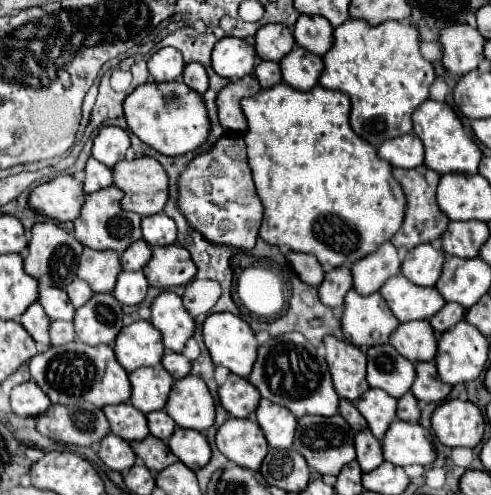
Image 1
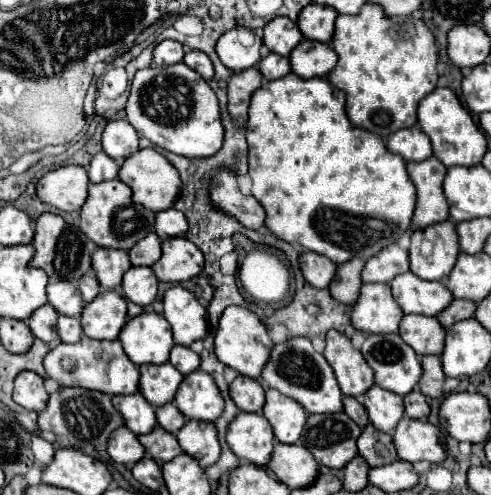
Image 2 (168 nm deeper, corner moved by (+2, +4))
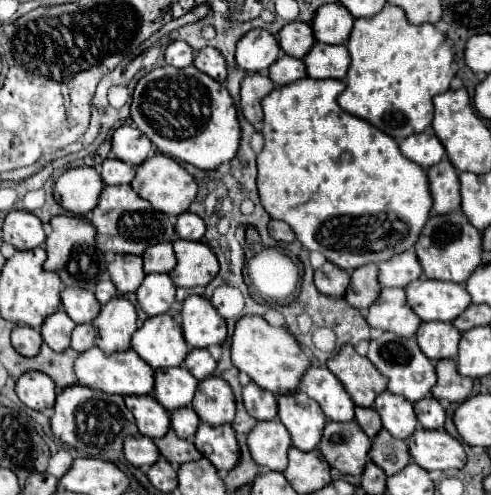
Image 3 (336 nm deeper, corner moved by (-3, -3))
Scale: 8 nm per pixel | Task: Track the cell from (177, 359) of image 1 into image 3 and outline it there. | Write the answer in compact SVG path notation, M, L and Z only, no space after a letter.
M191 349L187 359L183 361L183 367L189 367L189 371L201 381L215 371L217 361L211 357L207 349Z

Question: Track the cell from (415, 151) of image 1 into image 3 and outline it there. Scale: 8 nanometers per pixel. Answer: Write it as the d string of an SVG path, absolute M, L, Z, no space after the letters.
M429 129L423 133L417 133L417 135L409 135L407 139L403 139L399 143L399 147L405 157L415 161L423 169L429 169L431 165L439 163L445 155L445 147L437 139L437 135Z

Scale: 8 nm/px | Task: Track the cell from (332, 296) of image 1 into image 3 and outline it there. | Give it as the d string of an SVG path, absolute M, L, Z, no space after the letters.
M377 265L359 267L353 271L349 289L345 293L345 299L349 305L353 305L357 309L369 309L377 301L377 297L381 293L377 273L379 273Z

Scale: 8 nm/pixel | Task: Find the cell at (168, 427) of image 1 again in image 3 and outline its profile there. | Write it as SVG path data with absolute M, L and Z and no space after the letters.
M183 407L181 411L171 411L171 427L181 439L193 439L197 427L199 427L199 417L191 407Z

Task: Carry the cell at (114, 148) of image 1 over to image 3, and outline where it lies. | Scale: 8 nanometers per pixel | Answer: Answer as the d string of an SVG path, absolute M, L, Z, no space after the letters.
M123 125L113 133L113 155L125 159L125 163L141 165L151 149L153 143L135 125Z

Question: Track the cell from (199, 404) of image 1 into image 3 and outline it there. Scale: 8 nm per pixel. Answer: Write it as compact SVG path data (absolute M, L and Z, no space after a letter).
M213 375L199 381L197 395L193 397L191 405L199 419L213 427L231 423L235 417L235 397L229 383Z

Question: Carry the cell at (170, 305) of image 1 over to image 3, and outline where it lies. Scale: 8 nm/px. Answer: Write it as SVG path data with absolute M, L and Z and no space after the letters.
M191 295L183 303L183 333L191 347L221 345L227 339L227 323L209 299Z

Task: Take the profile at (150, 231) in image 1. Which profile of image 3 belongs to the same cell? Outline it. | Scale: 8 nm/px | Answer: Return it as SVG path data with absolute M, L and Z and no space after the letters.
M187 211L187 213L181 213L177 217L175 231L177 231L177 237L181 237L181 239L199 241L205 235L205 223L199 215L193 215Z

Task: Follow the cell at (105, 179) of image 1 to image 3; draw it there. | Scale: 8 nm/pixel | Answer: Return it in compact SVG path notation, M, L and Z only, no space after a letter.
M107 157L101 167L101 177L103 177L105 185L131 183L135 177L135 167L117 159L117 157Z

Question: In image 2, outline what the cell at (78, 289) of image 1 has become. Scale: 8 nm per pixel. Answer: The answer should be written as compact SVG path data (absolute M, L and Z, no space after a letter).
M88 272L88 274L84 274L84 276L78 280L78 290L80 290L84 302L92 302L92 300L96 298L96 294L100 292L100 284L98 284L98 280L94 278L94 274Z

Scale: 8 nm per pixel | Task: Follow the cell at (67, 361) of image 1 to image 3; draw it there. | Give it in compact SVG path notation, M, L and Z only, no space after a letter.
M91 347L89 351L81 353L75 363L77 383L99 389L103 393L117 393L117 395L147 395L153 391L153 369L133 351L121 351L105 355L99 347Z

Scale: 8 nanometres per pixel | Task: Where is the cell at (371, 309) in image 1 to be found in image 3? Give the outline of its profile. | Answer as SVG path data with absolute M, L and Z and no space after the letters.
M383 289L379 299L369 309L367 323L381 331L413 337L421 325L421 319L409 307L403 289Z

